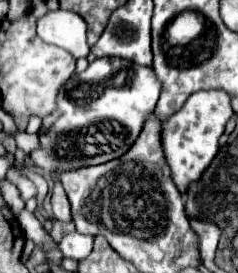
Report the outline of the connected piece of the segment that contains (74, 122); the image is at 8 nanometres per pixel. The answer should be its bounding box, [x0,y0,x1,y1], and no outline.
[32,57,162,173]

